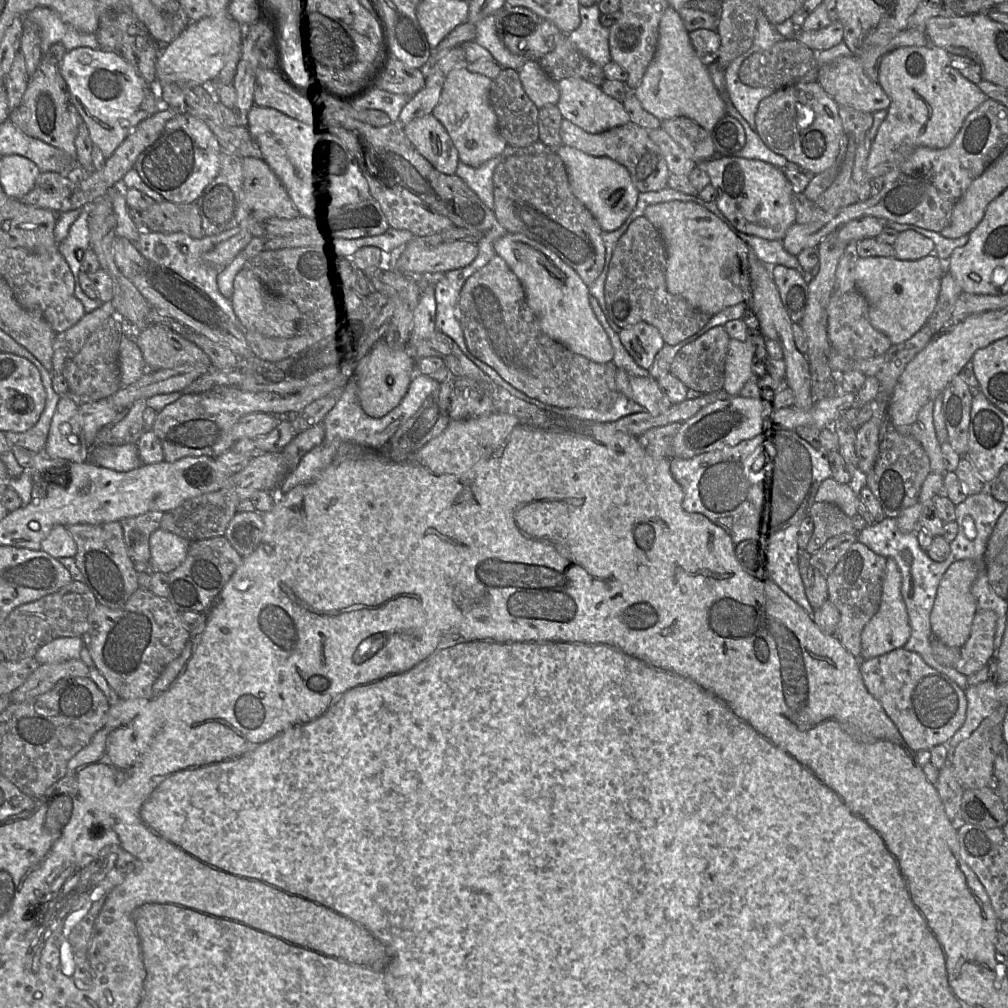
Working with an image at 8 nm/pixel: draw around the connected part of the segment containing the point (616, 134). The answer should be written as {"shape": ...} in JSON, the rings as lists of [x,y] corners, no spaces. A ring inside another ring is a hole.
{"shape":[[[562,119],[560,126],[562,145],[576,148],[588,155],[607,157],[623,165],[639,193],[656,192],[667,187],[669,174],[660,148],[651,140],[648,131],[631,122],[609,130],[592,134],[585,132],[572,122]]]}

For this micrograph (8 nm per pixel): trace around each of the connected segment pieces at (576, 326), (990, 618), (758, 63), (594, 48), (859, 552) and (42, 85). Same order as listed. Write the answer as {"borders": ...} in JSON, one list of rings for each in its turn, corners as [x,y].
{"borders":[[[[507,232],[492,245],[496,255],[506,262],[522,284],[526,302],[545,334],[596,363],[612,361],[613,349],[590,307],[588,286],[575,270],[552,251],[520,233]]],[[[979,609],[973,618],[967,641],[960,647],[960,658],[954,668],[960,673],[970,676],[983,667],[994,657],[997,616],[994,611]]],[[[795,38],[776,42],[771,48],[748,57],[739,69],[740,80],[751,87],[767,87],[773,90],[818,81],[817,52]]],[[[596,4],[580,5],[579,27],[567,34],[567,39],[586,58],[603,67],[611,61],[609,50],[609,28],[599,22],[601,12]]],[[[854,542],[826,577],[828,600],[838,609],[840,620],[835,635],[841,644],[856,658],[861,658],[861,633],[877,612],[885,577],[886,558],[875,553],[863,543]]],[[[43,55],[34,74],[29,77],[27,88],[21,101],[16,108],[10,111],[8,119],[26,135],[54,146],[72,157],[76,157],[75,138],[83,119],[70,101],[68,88],[60,74],[58,64],[51,63],[45,58],[45,55]]]]}

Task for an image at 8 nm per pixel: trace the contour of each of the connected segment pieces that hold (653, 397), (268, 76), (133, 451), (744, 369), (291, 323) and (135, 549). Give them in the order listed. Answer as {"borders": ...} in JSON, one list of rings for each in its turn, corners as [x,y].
{"borders":[[[[617,368],[615,378],[617,391],[644,407],[651,415],[660,415],[672,406],[660,391],[657,380],[651,376],[634,376]]],[[[262,67],[257,69],[253,101],[257,106],[276,109],[328,135],[327,127],[323,124],[323,114],[287,86],[272,70]]],[[[133,443],[120,446],[94,446],[87,462],[117,472],[127,472],[143,464],[137,446]]],[[[753,336],[745,341],[729,339],[724,368],[723,390],[730,396],[738,395],[752,377],[751,361],[755,356]]],[[[247,267],[236,275],[230,300],[244,330],[255,331],[271,338],[291,338],[298,331],[300,311],[295,303],[268,290]]],[[[148,511],[120,521],[127,553],[135,563],[135,571],[149,570],[150,535],[158,528],[164,512]]]]}

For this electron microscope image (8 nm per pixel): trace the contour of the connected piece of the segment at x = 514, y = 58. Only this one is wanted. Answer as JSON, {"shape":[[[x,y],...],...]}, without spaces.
{"shape":[[[496,14],[486,16],[476,24],[476,43],[503,68],[519,70],[529,59],[510,52],[500,40],[496,30]]]}

